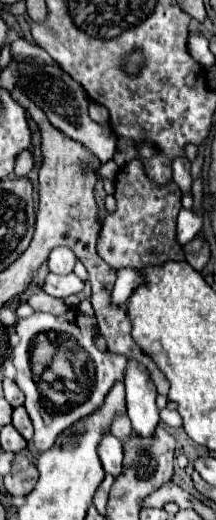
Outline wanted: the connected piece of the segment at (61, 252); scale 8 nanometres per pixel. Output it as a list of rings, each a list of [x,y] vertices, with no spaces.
[[[56,247],[48,257],[48,269],[56,275],[70,273],[74,269],[74,263],[76,263],[76,255],[68,247]]]

